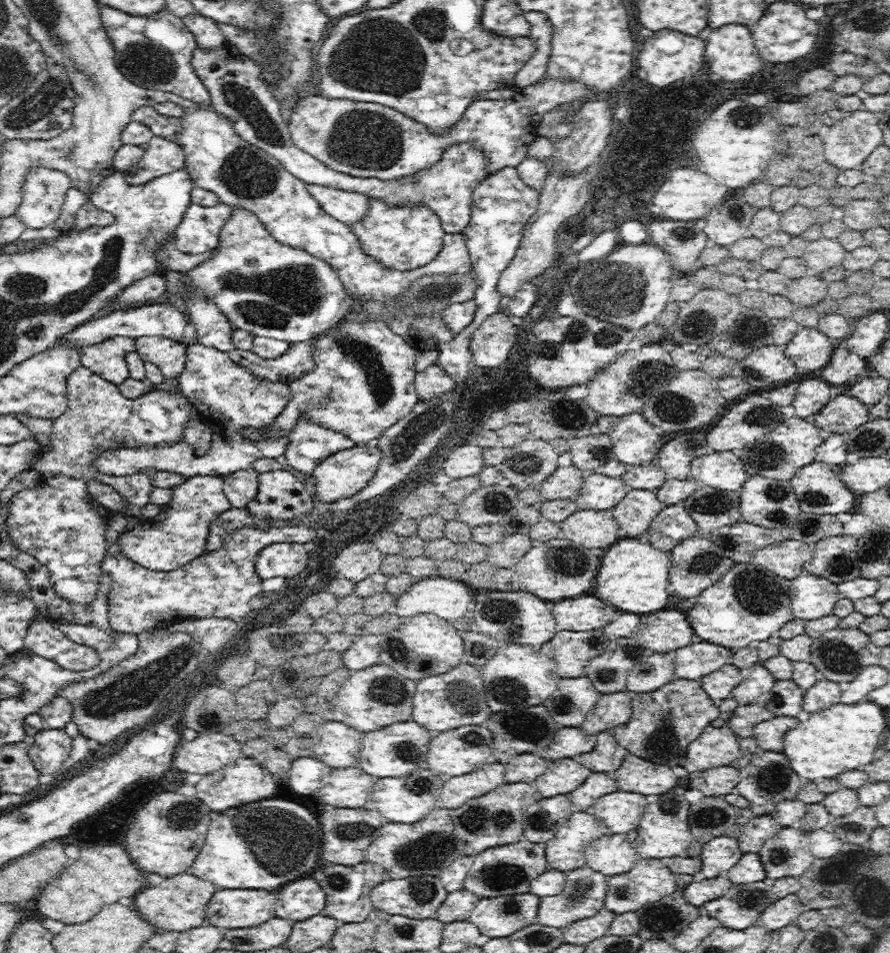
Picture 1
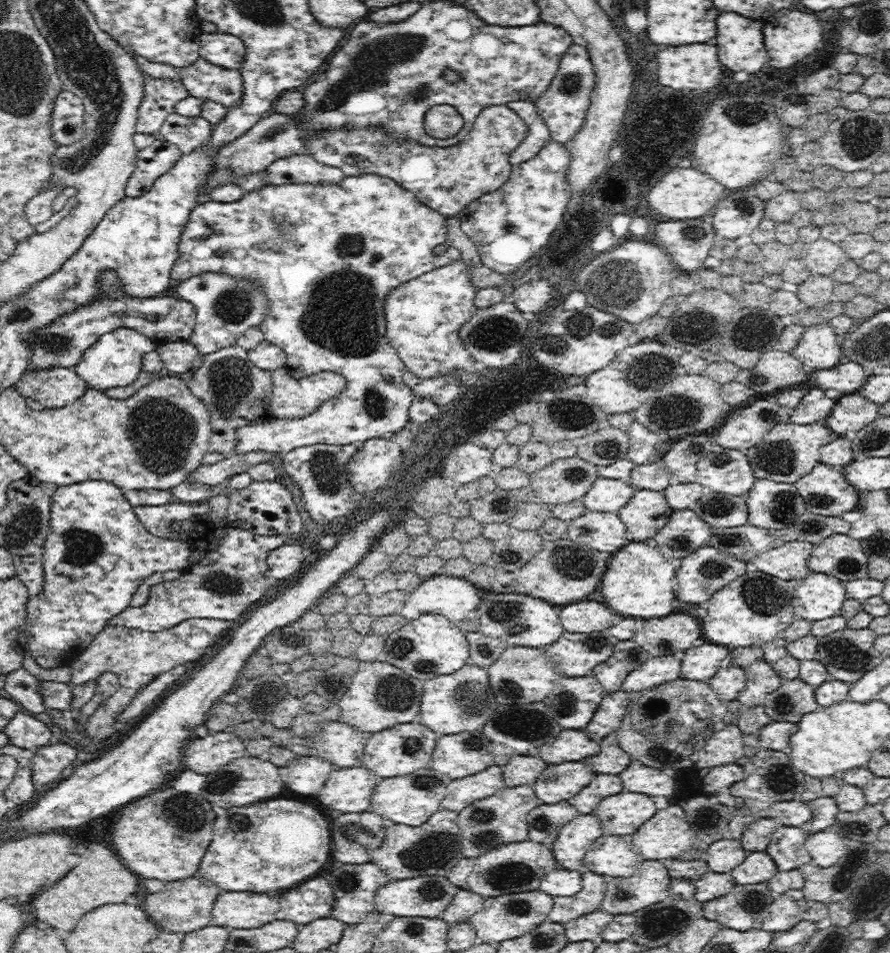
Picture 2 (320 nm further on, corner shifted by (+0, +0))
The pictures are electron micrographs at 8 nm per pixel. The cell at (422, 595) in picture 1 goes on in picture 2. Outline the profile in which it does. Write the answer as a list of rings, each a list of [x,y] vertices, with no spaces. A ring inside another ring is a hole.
[[[438,574],[428,577],[422,584],[415,588],[405,601],[401,616],[410,620],[416,620],[424,614],[440,614],[451,621],[462,623],[466,621],[471,611],[477,610],[481,601],[481,590],[467,578]]]

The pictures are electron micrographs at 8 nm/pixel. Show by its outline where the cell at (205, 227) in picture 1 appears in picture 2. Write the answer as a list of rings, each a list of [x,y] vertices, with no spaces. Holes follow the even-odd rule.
[[[366,174],[361,176],[345,176],[339,183],[302,183],[302,184],[283,184],[283,185],[264,185],[259,191],[248,192],[238,201],[230,203],[206,201],[201,202],[194,211],[190,213],[188,222],[182,231],[179,242],[179,253],[174,268],[172,268],[171,280],[184,281],[203,273],[214,272],[215,274],[226,274],[239,280],[248,280],[255,282],[264,289],[264,295],[268,299],[266,304],[266,316],[260,324],[263,337],[271,342],[281,346],[287,354],[285,367],[295,379],[306,378],[320,371],[332,371],[346,378],[346,388],[326,400],[320,408],[300,419],[278,419],[272,418],[266,422],[254,422],[253,426],[244,426],[238,428],[236,432],[236,448],[234,452],[246,454],[252,451],[266,451],[276,456],[284,455],[294,448],[310,446],[310,444],[332,444],[346,445],[366,442],[368,439],[380,438],[386,432],[396,433],[404,428],[411,421],[409,408],[411,407],[415,392],[413,388],[403,381],[402,371],[405,364],[397,355],[397,350],[387,339],[386,317],[384,314],[384,300],[398,285],[405,284],[410,280],[423,276],[436,268],[443,268],[446,264],[452,264],[454,260],[460,260],[460,250],[446,244],[447,237],[447,216],[434,211],[432,208],[423,204],[413,194],[407,191],[401,184],[375,174]]]

